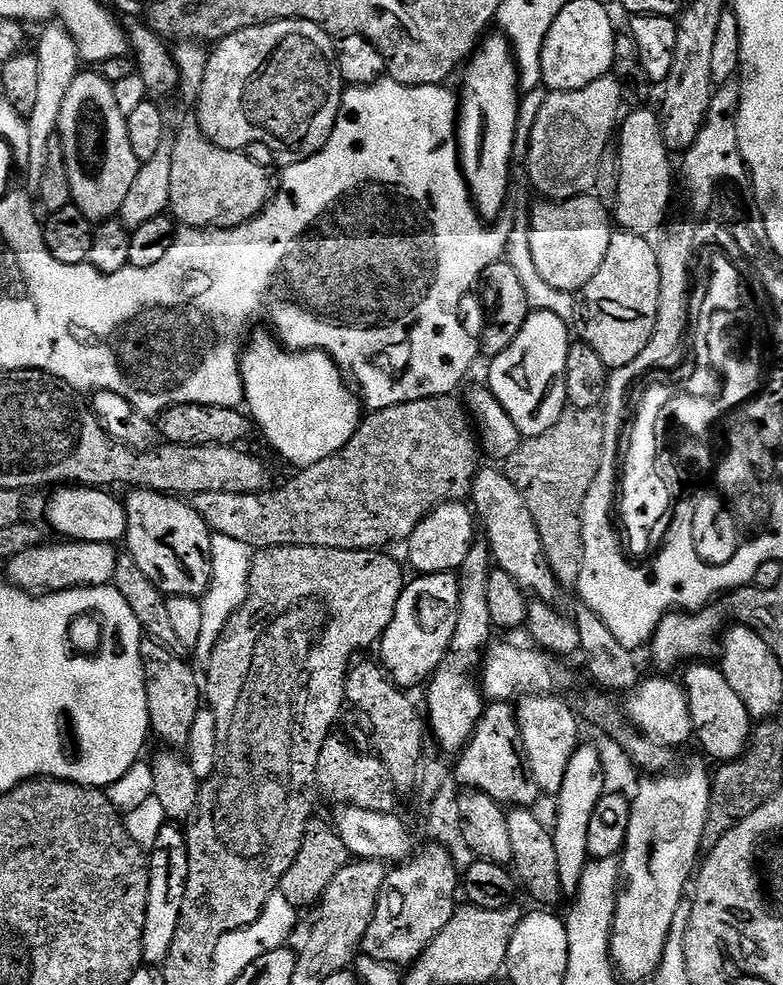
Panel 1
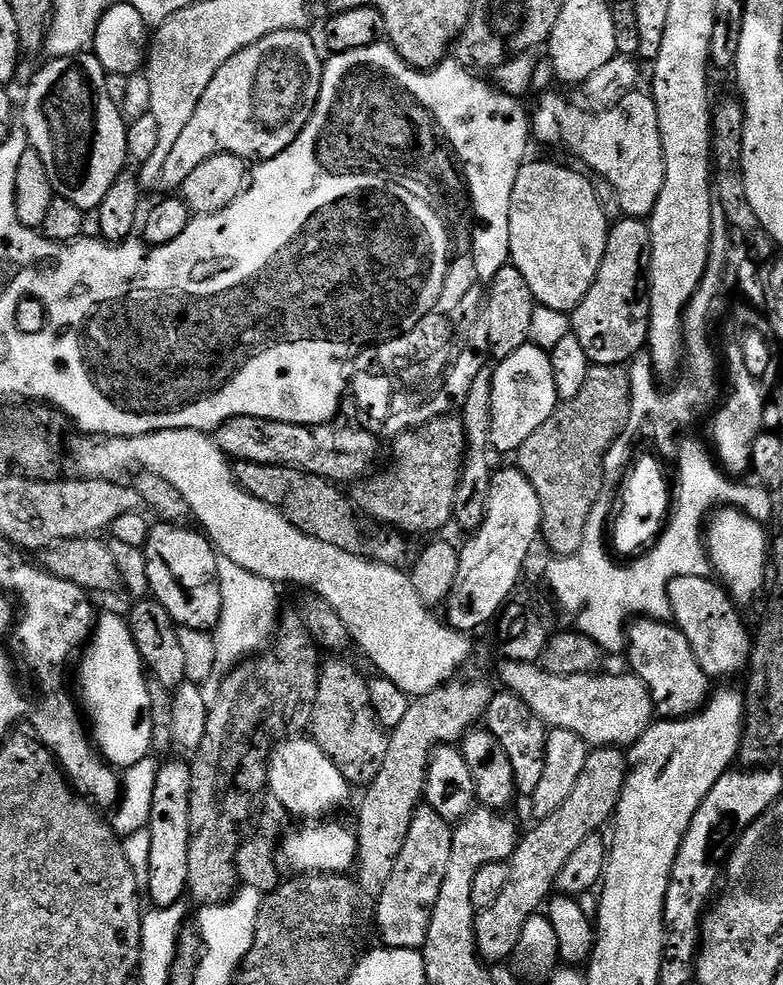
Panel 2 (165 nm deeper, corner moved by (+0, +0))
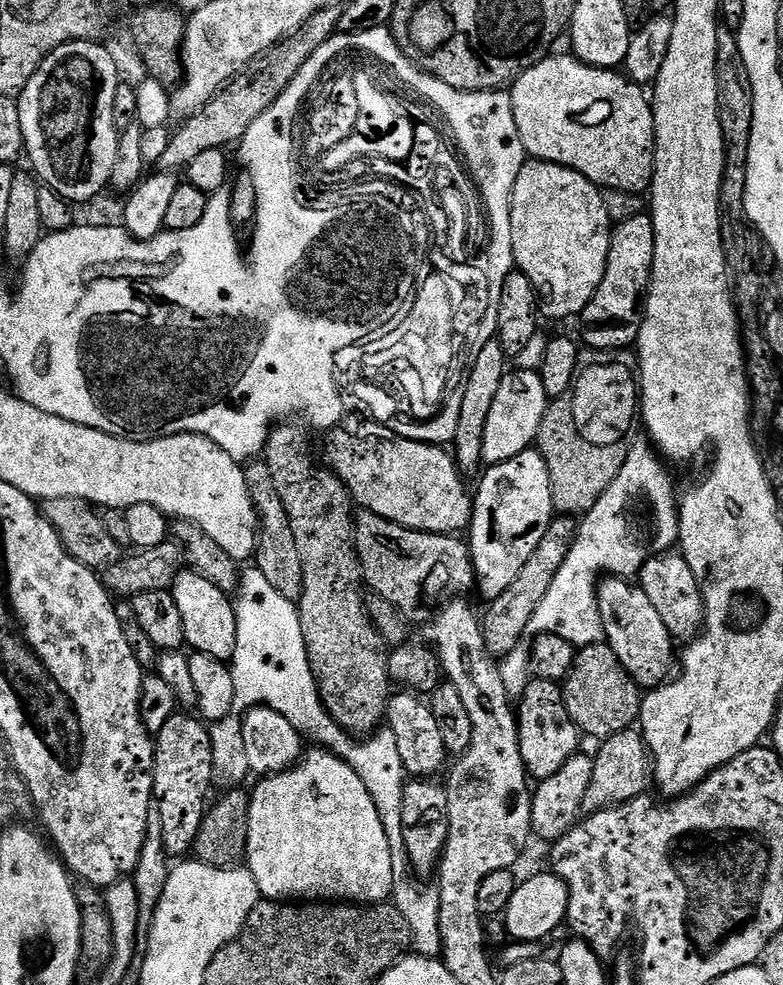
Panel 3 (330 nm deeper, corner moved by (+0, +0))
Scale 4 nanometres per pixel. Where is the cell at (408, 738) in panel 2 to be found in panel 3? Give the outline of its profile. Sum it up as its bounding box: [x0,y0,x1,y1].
[482,515,577,658]

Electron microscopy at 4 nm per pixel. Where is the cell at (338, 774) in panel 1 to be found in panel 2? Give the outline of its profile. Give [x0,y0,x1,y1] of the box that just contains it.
[310,654,389,786]

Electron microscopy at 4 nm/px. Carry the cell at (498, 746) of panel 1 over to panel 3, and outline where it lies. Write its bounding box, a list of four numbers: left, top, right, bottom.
[515,679,582,782]

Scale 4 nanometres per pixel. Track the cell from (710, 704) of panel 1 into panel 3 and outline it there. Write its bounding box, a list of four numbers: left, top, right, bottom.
[596,578,678,690]

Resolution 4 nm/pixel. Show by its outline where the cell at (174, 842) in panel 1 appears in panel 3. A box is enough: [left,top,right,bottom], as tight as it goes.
[152,715,214,858]

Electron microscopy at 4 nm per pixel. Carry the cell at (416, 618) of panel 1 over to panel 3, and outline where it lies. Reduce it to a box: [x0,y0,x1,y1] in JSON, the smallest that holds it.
[470,447,554,602]

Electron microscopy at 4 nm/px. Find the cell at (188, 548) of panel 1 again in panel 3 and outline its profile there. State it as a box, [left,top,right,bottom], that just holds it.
[170,570,236,662]

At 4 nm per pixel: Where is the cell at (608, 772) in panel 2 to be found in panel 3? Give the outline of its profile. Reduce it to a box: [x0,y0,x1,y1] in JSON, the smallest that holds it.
[580,730,654,813]

